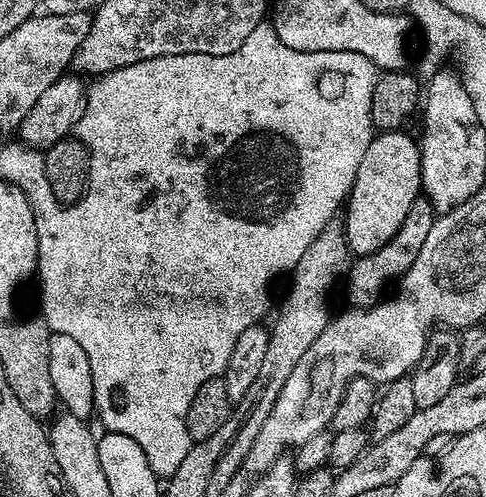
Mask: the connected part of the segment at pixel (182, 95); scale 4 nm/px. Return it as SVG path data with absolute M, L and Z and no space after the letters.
M262 22L254 30L253 36L239 50L227 54L225 57L213 57L207 53L175 54L169 57L157 57L150 60L135 62L134 65L123 66L105 75L98 75L92 83L88 85L86 91L86 109L83 116L79 118L75 127L76 139L84 144L89 152L89 179L85 185L85 195L76 204L45 204L39 206L37 213L33 215L35 222L40 226L37 233L37 271L36 279L41 279L41 312L45 324L50 333L71 334L79 346L83 346L83 351L87 353L87 362L91 362L91 378L93 379L93 406L96 419L101 419L102 429L105 432L122 432L127 434L127 438L135 438L139 446L147 454L147 462L151 462L151 470L158 478L168 478L179 470L183 458L187 458L188 449L194 445L194 440L189 437L189 427L187 426L187 410L191 410L191 402L195 402L195 394L199 386L208 380L216 380L219 370L224 370L227 362L231 358L231 350L235 350L235 342L239 342L239 334L242 328L249 328L258 323L265 312L265 307L269 304L269 283L276 276L288 273L307 254L307 248L325 226L331 223L338 215L337 211L342 211L343 205L348 201L355 182L355 174L359 170L359 162L363 162L363 154L367 154L367 146L371 146L375 129L373 126L373 115L371 114L371 98L375 94L379 69L371 60L357 52L340 52L331 50L330 52L300 52L299 50L288 49L276 36L276 30L272 23Z

